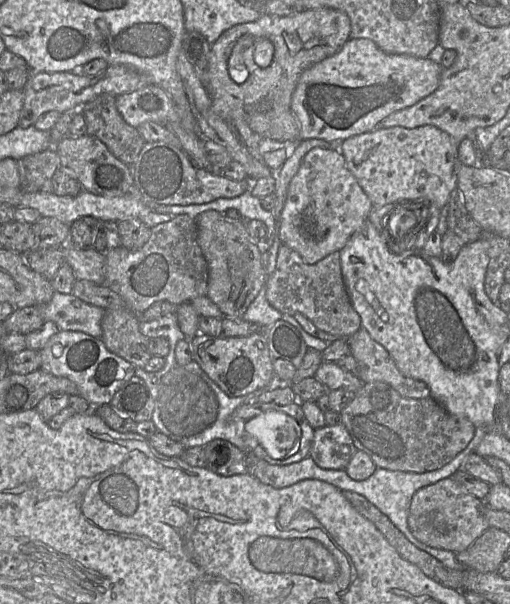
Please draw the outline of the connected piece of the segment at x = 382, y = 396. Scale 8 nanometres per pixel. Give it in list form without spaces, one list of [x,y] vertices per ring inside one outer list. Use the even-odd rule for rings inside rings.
[[[381,381],[363,383],[340,416],[357,450],[365,452],[377,467],[388,470],[422,473],[440,469],[467,447],[475,433],[468,419],[449,413],[432,397],[405,398]]]

